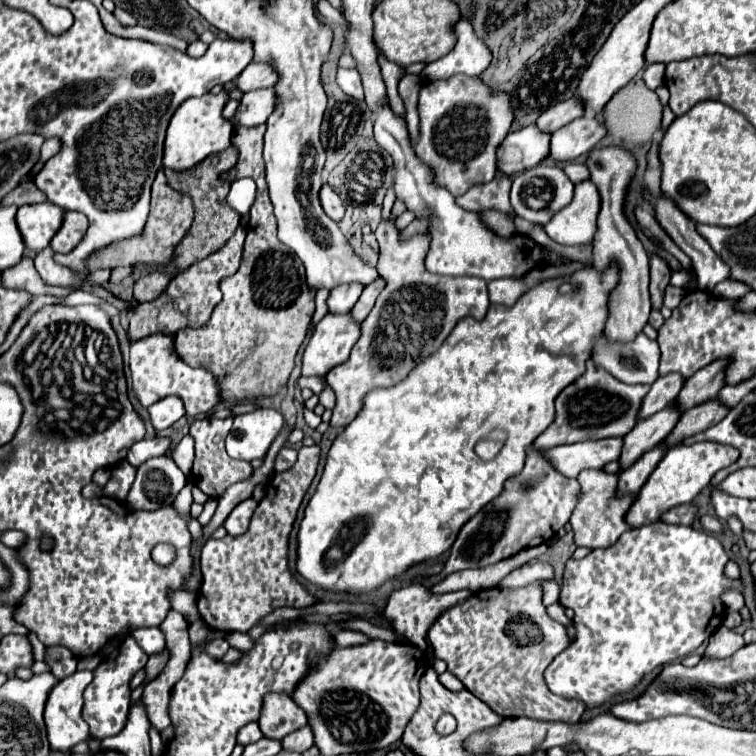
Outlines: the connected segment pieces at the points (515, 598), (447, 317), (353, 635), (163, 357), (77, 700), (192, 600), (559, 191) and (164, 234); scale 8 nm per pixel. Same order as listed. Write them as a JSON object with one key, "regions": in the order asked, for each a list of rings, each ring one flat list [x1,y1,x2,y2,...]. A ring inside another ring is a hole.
{"regions":[[[530,583,522,589,484,589,474,593,466,603,452,607,442,613,438,621,428,631,428,641,434,649,434,655,446,661,448,671,456,675,464,687,490,705,502,717,530,717,536,721,562,721,562,723,578,723,584,707,582,703,574,703,568,699,558,699,552,695,542,679,544,669,552,663,552,659,570,645,570,637,566,635,564,625,550,619,546,615,546,607,542,603,542,589,538,583]],[[394,217,388,223,380,223,376,229,380,245,378,273,386,281,386,287,376,299,374,309,362,323,362,335,352,347,350,359,326,377,328,385,336,393,336,407,330,419,332,427,346,427,360,411,362,397,374,387,394,387,408,373,436,353,454,325,464,317,482,319,488,313,490,301,486,283,474,277,438,277,424,269,424,255,428,251,428,235,416,235,408,241,400,241,400,231,394,227]],[[336,631,334,637,338,637,338,647,354,647,354,645,374,641,372,637,360,633,360,631]],[[150,335,138,339,130,347,130,371,132,371,132,389,142,407,174,395,180,397,186,409,186,417,200,417,212,411,218,403,218,385,212,373,204,369,192,369,186,365,174,351,174,337,168,335]],[[76,671,74,675,58,681,46,701,46,711,44,711,44,721,46,721,46,731,48,731,48,741,50,741,50,749,60,751,60,753,70,753,74,745,78,745,80,741,86,741,88,735,88,725,82,721,82,691,86,689,86,685,92,681,92,673,90,671]],[[170,591,168,595,172,609,182,613,182,615,188,615,190,623,200,619,198,609,196,609,196,595,190,595,186,591]],[[536,165,528,171,522,171,518,177,512,181,512,209,516,211,518,217,524,217,532,223,542,223,546,225,560,209,564,209,574,195,574,183,568,179,562,167,558,165]],[[158,171,156,181,152,185,152,205,150,205,150,215,144,225,144,231,136,237,110,243,108,247,94,251,88,257,88,269,90,271,98,271,98,269,112,271,116,267,124,267,124,265,132,265,132,263,156,263,156,265,168,263,174,247,180,243,180,239,188,231,188,227,192,225,192,217,194,217,194,211,192,211,190,197,168,187,164,173]]]}

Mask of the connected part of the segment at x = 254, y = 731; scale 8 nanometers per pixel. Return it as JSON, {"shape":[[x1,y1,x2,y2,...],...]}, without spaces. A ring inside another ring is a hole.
{"shape":[[250,723,238,731,238,745,250,745,262,739,262,733,258,729,258,723]]}

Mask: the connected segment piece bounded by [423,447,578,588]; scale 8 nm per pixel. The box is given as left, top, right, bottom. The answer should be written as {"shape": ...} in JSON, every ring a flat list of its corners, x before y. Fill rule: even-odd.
{"shape":[[530,447,524,469,506,481,506,491,502,491,498,499,492,499,486,507,482,507,482,511,478,511,478,515,474,515,474,519,466,523,466,527,462,527,446,567,438,575,424,581,424,585,431,588,454,571,486,567,508,559,522,549,550,541,570,519,576,495,578,481,558,475,558,471,554,471,554,467,542,459,542,453]]}

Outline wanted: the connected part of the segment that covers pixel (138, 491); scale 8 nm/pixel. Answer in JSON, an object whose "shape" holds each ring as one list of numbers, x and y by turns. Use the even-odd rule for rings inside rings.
{"shape":[[154,457,138,467,136,481,126,497,134,509,154,511,170,505,186,485,186,475,178,469,172,457]]}

